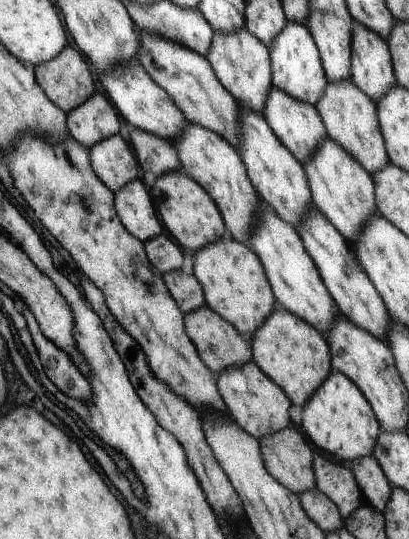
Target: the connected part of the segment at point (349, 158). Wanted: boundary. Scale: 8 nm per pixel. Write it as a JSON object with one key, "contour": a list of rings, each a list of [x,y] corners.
{"contour":[[[328,133],[313,158],[301,165],[309,180],[309,187],[312,188],[313,205],[328,217],[351,244],[362,233],[362,226],[366,226],[366,222],[377,214],[376,184],[372,176],[340,143],[334,142]]]}

